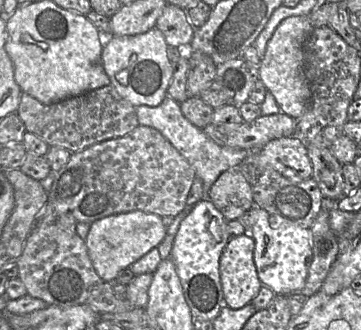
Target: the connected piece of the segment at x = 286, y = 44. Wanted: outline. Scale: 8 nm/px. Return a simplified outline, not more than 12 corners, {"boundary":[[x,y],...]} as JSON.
{"boundary":[[307,16],[275,29],[259,80],[295,119],[311,100],[304,43]]}

